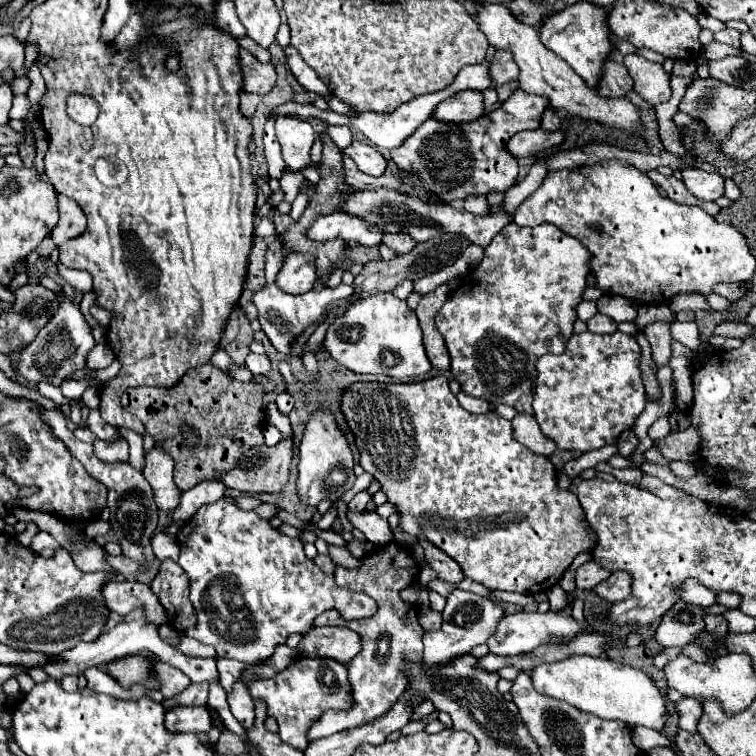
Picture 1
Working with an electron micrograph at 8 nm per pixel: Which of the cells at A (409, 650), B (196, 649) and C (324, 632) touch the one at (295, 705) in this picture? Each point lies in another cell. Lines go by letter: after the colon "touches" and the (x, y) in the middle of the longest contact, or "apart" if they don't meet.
A: touches (332, 708)
B: apart
C: touches (323, 658)

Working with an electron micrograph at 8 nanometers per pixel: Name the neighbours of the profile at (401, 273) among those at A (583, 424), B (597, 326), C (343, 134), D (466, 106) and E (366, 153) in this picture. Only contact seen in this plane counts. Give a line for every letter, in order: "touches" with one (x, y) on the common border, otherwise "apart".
A: apart
B: apart
C: apart
D: apart
E: apart

